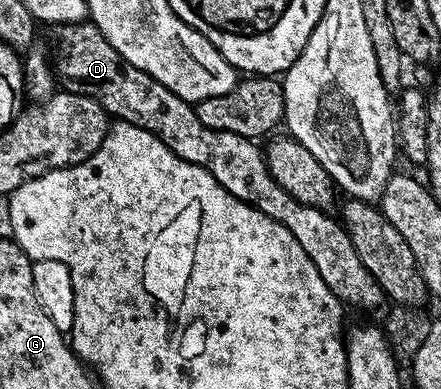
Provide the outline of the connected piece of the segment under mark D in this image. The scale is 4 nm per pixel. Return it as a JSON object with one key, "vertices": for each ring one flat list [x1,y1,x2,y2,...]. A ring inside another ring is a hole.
{"vertices":[[68,24,61,32,62,52,66,57,59,64,57,61,56,72,61,79,62,76,66,79,65,87,69,91,91,96,100,101,102,109,111,117,126,120,159,136,164,146,168,146,168,150,176,153,181,160,208,169,212,178,216,178,228,194,268,214,268,218,280,221,294,235,296,242,304,246,304,254,312,258,312,266,316,266,316,270,320,270,320,278,324,278,324,286,328,286,328,290,332,290,343,305,378,308,384,304,382,287,372,274,368,274,364,262,360,262,360,254,356,254,356,246,352,246,352,238,345,227,335,217,334,221,329,211,301,204,292,198,292,194,288,194,288,190,272,178,263,149,257,148,251,137,203,126,187,101,172,94,172,90,156,82,156,78,127,64,95,24]]}

